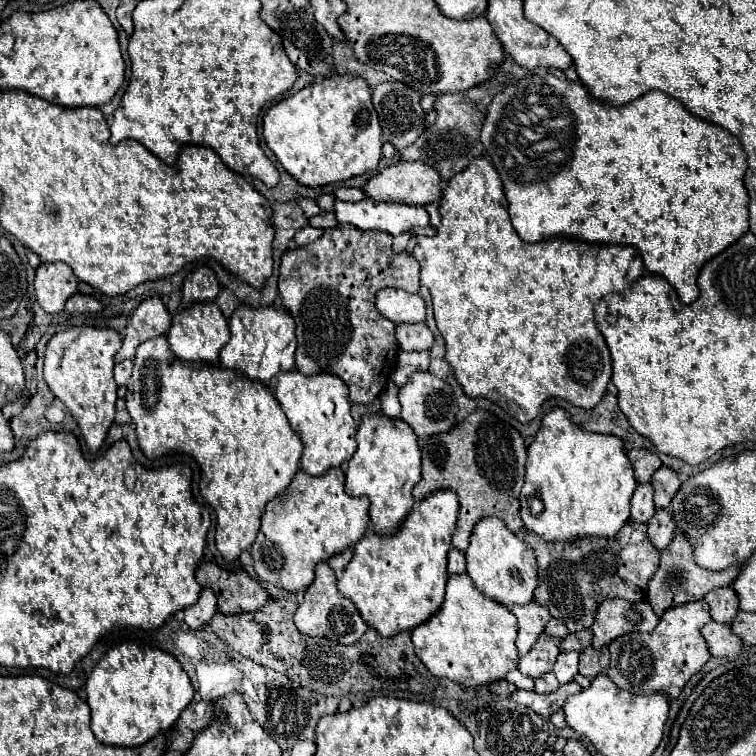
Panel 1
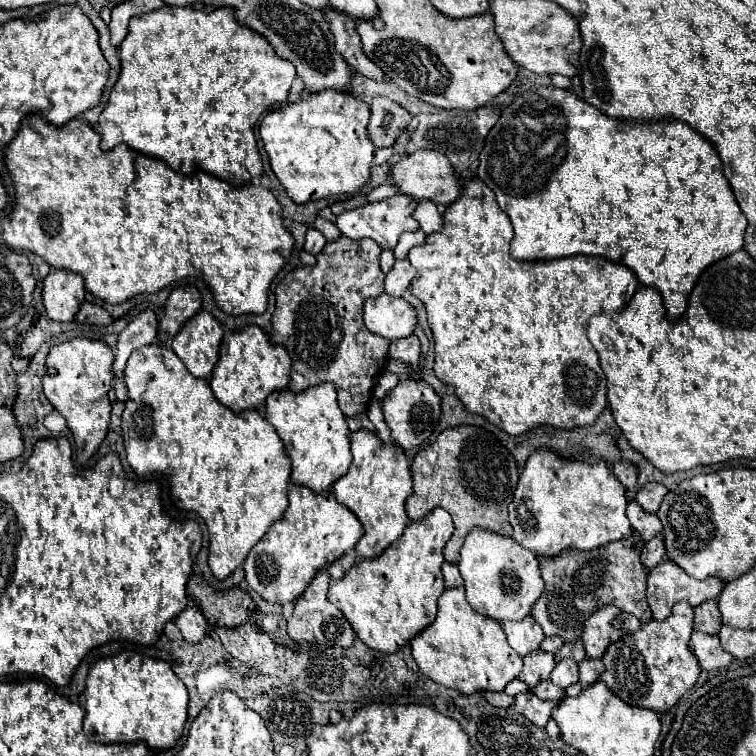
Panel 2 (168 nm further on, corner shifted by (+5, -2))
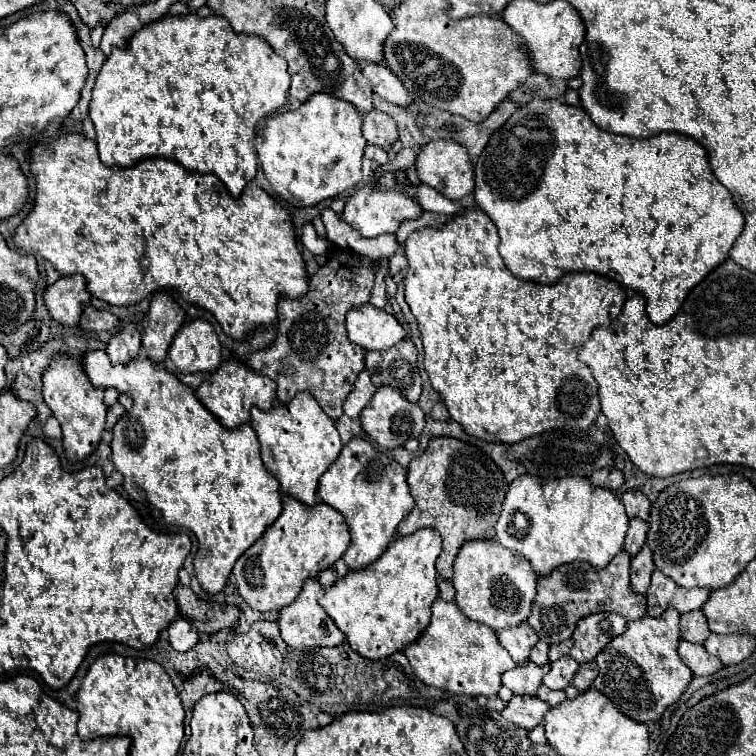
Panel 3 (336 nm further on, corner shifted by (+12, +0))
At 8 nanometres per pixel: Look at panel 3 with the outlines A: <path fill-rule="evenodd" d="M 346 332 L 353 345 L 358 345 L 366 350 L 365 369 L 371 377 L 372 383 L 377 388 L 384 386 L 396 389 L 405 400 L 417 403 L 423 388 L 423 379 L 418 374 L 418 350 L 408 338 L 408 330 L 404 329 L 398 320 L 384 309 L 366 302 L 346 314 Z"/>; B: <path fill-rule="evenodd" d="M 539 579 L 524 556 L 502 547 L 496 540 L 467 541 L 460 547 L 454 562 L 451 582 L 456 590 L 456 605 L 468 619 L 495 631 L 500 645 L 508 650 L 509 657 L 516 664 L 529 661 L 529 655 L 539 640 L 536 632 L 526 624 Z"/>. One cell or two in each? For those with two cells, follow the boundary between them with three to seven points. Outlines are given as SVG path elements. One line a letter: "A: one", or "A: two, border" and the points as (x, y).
A: two, border (407, 337), (383, 351), (369, 350), (367, 352)
B: two, border (525, 623), (510, 627), (495, 631)

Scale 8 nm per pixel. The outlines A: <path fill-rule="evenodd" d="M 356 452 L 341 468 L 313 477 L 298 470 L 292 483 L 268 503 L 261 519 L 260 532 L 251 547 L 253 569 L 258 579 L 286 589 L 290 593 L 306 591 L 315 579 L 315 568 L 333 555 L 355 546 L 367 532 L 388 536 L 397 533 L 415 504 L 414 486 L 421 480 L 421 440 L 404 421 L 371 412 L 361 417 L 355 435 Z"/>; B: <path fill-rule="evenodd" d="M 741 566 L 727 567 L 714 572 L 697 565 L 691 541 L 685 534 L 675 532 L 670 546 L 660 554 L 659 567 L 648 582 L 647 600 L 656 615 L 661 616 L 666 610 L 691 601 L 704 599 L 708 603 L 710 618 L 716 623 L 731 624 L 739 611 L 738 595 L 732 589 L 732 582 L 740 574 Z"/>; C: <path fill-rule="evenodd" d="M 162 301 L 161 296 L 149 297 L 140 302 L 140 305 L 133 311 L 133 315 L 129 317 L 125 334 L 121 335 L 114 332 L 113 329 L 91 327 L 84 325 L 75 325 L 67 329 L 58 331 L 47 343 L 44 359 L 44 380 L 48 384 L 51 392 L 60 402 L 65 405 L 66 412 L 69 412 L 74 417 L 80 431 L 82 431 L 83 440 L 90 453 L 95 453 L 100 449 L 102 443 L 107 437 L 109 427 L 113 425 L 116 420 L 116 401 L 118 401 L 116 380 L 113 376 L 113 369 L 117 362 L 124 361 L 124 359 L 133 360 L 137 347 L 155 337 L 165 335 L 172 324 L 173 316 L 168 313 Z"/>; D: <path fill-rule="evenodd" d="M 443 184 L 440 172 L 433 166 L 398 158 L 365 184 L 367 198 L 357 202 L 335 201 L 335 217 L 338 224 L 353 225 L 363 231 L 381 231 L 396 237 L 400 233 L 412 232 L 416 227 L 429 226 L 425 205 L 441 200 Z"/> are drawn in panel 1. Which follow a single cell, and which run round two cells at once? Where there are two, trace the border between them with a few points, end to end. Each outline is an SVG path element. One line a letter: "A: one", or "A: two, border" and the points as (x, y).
A: two, border (344, 467), (344, 490), (350, 495), (363, 495), (368, 500), (367, 510), (372, 530)
B: two, border (730, 586), (718, 586), (712, 589), (704, 598)
C: two, border (122, 335), (121, 345), (114, 357), (116, 362)
D: two, border (367, 198), (396, 202), (424, 206)

